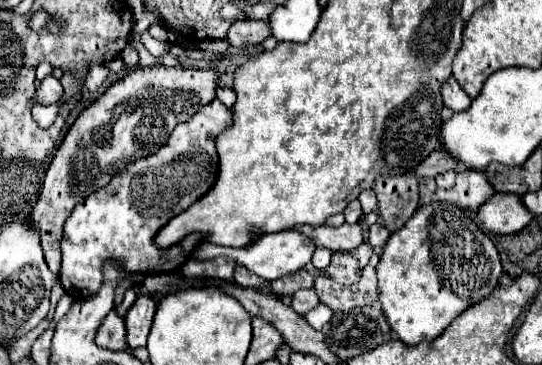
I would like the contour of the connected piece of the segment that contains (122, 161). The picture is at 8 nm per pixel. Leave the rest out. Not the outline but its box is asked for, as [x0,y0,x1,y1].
[28,65,218,273]

